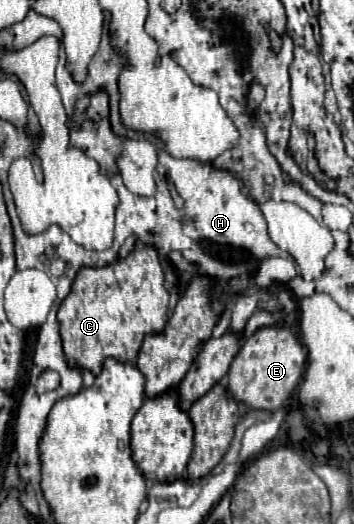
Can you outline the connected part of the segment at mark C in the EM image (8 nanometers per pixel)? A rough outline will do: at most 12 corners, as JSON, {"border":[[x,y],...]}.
{"border":[[143,245],[81,267],[57,311],[71,365],[135,363],[167,323],[165,267]]}

